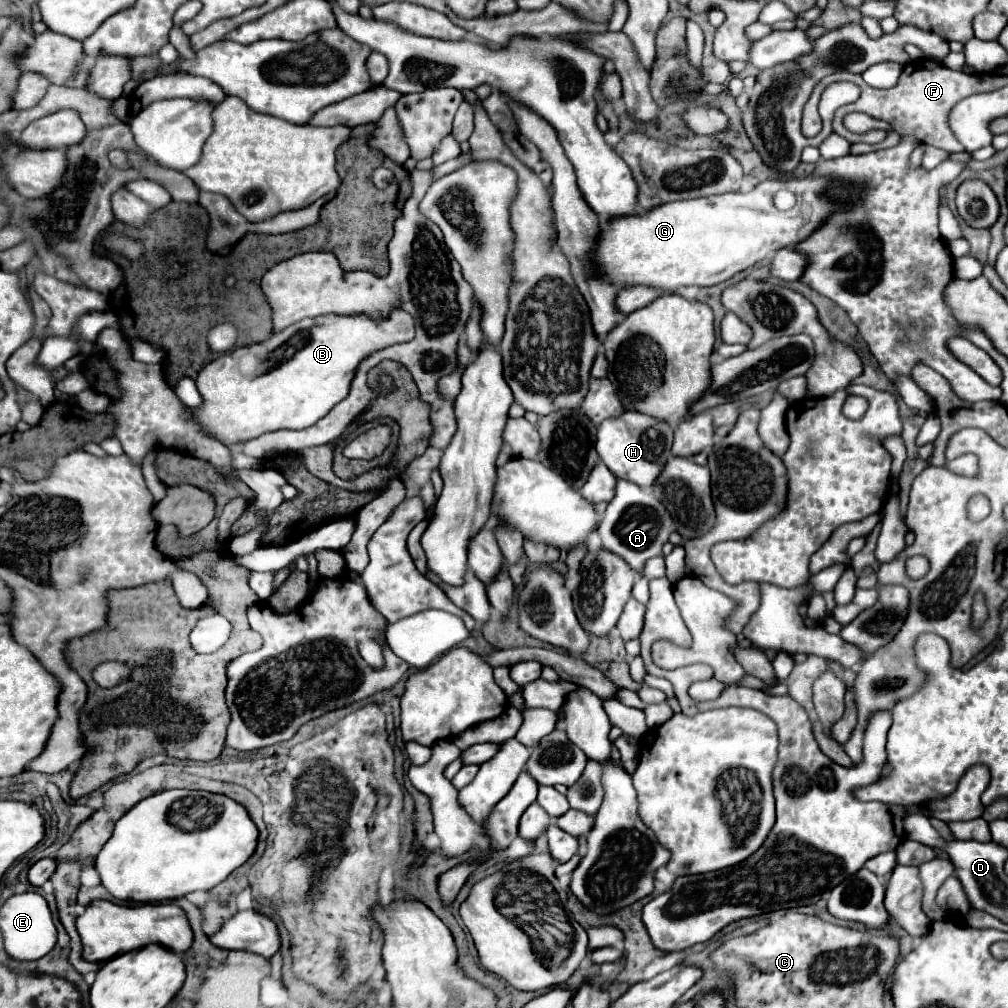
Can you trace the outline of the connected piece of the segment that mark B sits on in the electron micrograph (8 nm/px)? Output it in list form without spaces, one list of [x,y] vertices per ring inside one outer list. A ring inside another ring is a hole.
[[[392,311],[382,323],[366,315],[302,319],[262,343],[234,349],[206,363],[196,379],[202,403],[188,411],[194,423],[226,445],[270,431],[306,429],[346,397],[354,371],[366,355],[410,339],[414,339],[414,319],[406,311]]]

